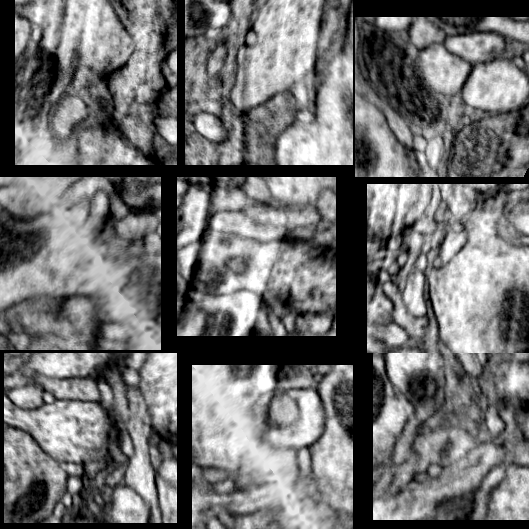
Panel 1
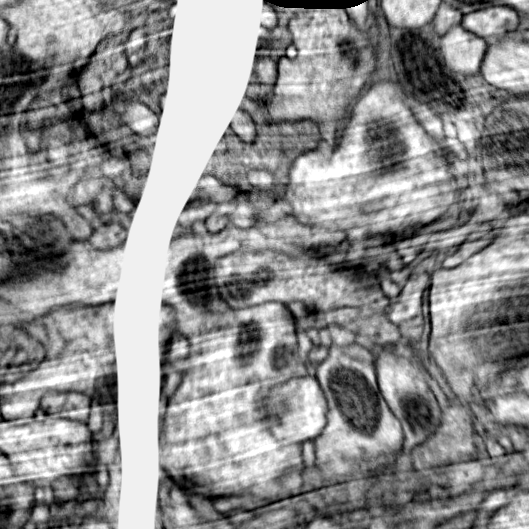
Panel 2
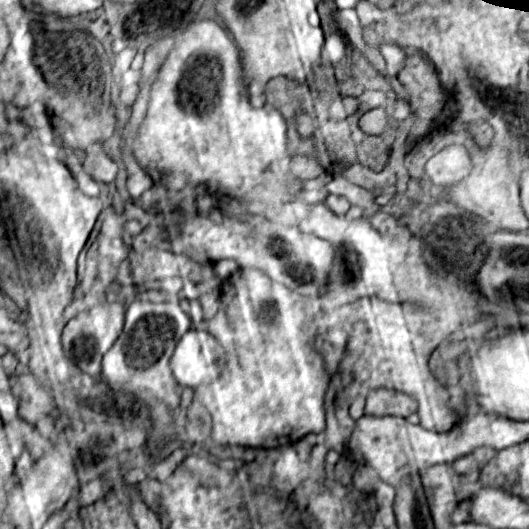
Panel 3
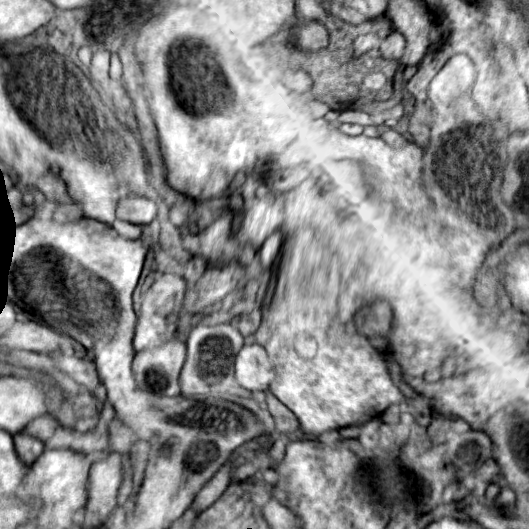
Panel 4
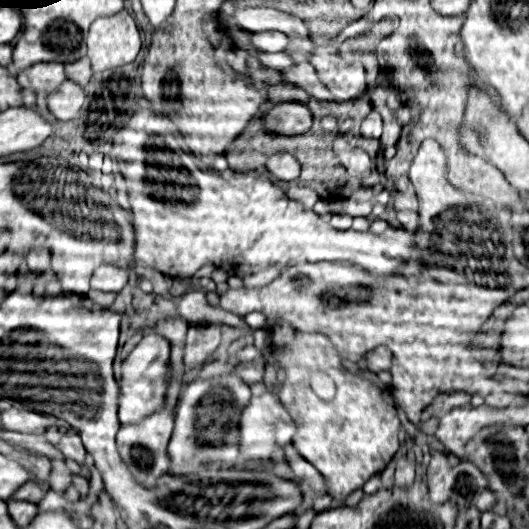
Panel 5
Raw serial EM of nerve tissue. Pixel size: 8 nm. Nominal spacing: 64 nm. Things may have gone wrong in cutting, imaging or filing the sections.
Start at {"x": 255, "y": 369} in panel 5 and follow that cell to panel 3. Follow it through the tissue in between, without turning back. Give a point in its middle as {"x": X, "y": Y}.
{"x": 192, "y": 308}

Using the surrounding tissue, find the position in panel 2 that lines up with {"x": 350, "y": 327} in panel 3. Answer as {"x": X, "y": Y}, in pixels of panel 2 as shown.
{"x": 171, "y": 338}

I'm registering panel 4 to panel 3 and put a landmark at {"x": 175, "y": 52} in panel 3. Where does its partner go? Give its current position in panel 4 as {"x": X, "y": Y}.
{"x": 154, "y": 48}

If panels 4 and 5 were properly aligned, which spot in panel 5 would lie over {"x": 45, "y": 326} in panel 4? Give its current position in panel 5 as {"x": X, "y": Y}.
{"x": 27, "y": 409}

